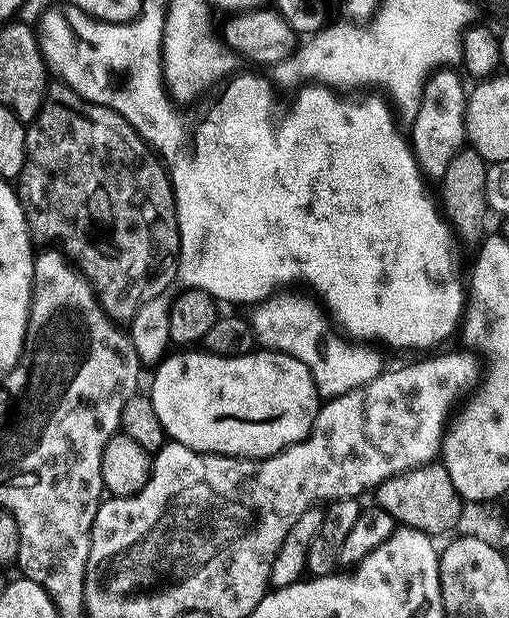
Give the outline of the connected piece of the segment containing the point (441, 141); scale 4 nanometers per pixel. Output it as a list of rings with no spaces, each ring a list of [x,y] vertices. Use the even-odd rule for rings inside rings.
[[[439,69],[430,75],[425,83],[425,94],[417,116],[411,121],[413,139],[411,146],[417,159],[417,167],[422,176],[429,181],[439,181],[443,173],[447,173],[447,165],[451,165],[451,157],[466,146],[465,138],[465,100],[467,87],[461,84],[462,76],[456,75],[456,70]],[[461,78],[461,79],[460,79]]]

